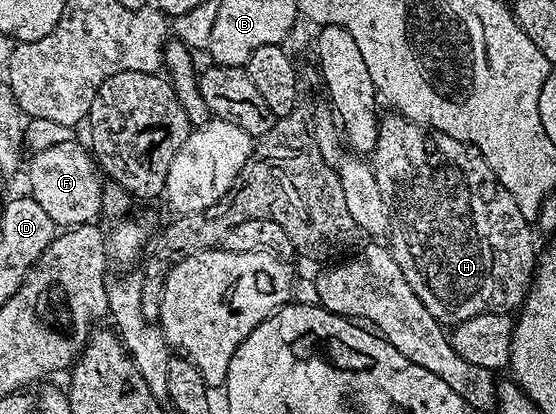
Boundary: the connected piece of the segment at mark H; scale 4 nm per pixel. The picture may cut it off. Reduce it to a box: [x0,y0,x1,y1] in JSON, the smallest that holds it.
[370,114,538,326]

